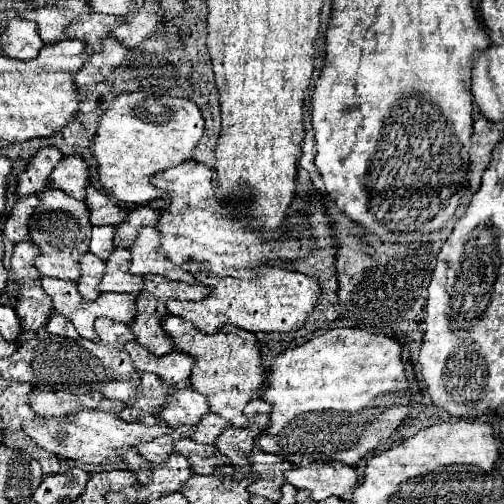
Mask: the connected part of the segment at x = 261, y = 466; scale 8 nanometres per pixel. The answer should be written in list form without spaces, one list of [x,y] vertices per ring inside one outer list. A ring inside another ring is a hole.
[[[251,453],[249,461],[253,465],[253,471],[259,473],[259,479],[251,483],[247,489],[251,495],[265,497],[269,501],[279,499],[279,487],[283,485],[283,471],[291,467],[283,457],[269,455],[269,453]]]

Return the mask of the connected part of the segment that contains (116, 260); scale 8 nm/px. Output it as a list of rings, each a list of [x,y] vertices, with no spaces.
[[[117,247],[113,255],[105,261],[105,273],[99,281],[99,291],[113,293],[139,293],[143,289],[141,277],[129,273],[131,253],[127,249]]]

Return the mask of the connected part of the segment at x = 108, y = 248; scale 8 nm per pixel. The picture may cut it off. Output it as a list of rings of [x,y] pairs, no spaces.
[[[93,227],[93,237],[91,237],[89,251],[93,255],[97,255],[99,259],[107,259],[107,255],[111,255],[111,251],[115,249],[113,237],[115,237],[113,227]]]

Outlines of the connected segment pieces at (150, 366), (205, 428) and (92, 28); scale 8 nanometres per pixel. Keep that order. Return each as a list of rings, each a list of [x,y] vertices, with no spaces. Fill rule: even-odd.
[[[129,341],[125,345],[125,349],[131,355],[133,367],[137,371],[155,373],[167,385],[179,385],[179,383],[189,379],[189,373],[191,373],[191,367],[193,367],[193,359],[189,355],[173,351],[169,355],[157,357],[157,355],[151,355],[147,349],[137,347],[133,341]]]
[[[207,413],[207,415],[203,415],[203,419],[199,419],[199,421],[195,423],[195,431],[193,431],[191,439],[197,441],[197,443],[207,443],[207,445],[211,445],[211,443],[215,441],[215,437],[217,437],[223,429],[227,429],[227,427],[229,427],[229,423],[223,421],[223,419],[219,419],[219,415]]]
[[[87,13],[79,15],[65,27],[65,35],[69,39],[79,39],[93,51],[101,47],[101,39],[111,33],[111,25],[119,25],[119,17],[103,15],[103,13]]]

